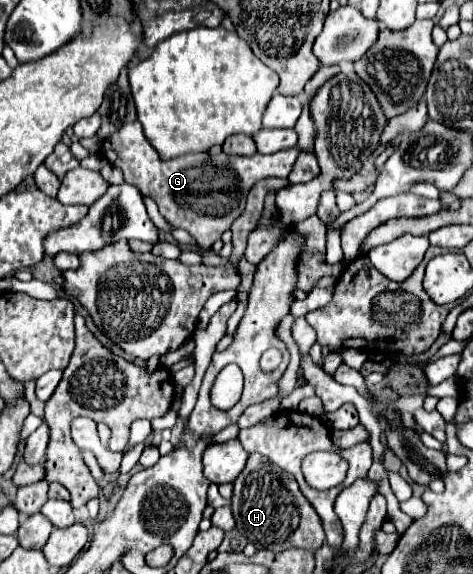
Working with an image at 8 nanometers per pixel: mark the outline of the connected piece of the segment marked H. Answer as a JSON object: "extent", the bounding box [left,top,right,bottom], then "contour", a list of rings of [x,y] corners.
{"extent":[232,453,324,551],"contour":[[[252,453],[248,465],[234,481],[232,513],[236,519],[236,529],[246,541],[256,547],[266,547],[270,551],[284,551],[288,547],[302,547],[316,551],[324,543],[324,531],[318,513],[300,493],[298,483],[286,471],[280,471],[266,457]]]}

